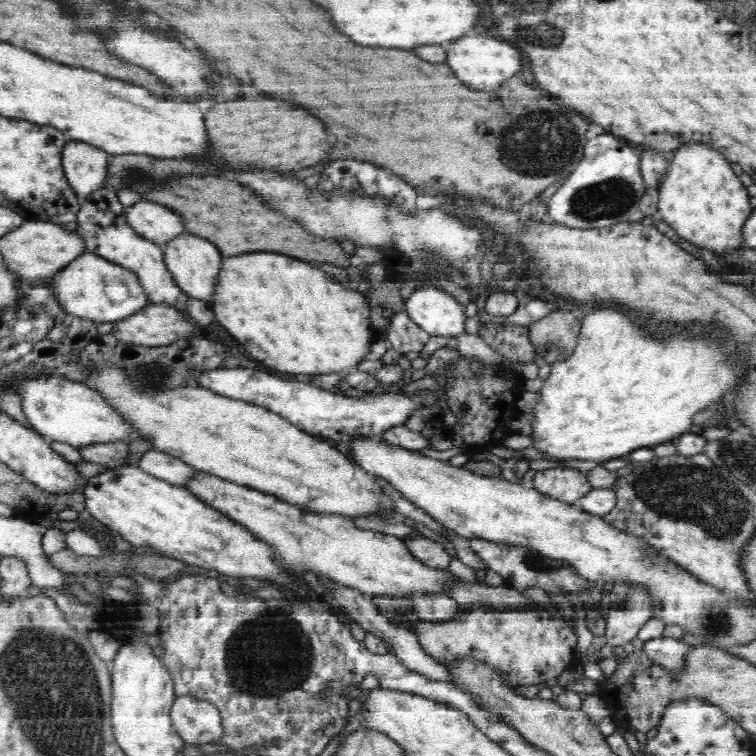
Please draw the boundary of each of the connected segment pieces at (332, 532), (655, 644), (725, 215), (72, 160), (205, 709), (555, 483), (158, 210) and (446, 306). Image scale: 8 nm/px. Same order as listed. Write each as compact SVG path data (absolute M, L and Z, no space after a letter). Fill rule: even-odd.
M204 471L196 473L184 488L190 493L194 492L194 496L210 506L220 509L225 516L232 517L238 524L245 525L261 540L278 544L282 560L286 560L286 564L290 564L294 572L306 574L312 571L320 577L371 596L387 594L396 598L404 598L410 594L452 592L452 586L462 582L450 569L434 569L418 561L404 540L393 535L360 529L352 519L346 519L342 515L304 511L294 507L294 504L282 502L274 495L243 487Z
M662 637L643 642L642 650L648 658L669 672L673 676L673 680L678 680L678 676L684 670L684 664L686 664L686 658L688 658L688 652L692 650L692 646L683 640Z
M682 148L678 154L668 153L669 165L659 184L659 201L657 204L658 215L664 216L664 222L668 222L682 238L686 238L692 244L698 244L702 248L716 250L720 254L732 252L742 248L746 222L754 212L747 188L736 178L732 172L728 160L724 156L718 156L714 148Z
M70 139L63 145L63 171L80 200L105 187L109 160L109 153L82 140Z
M178 696L170 716L176 732L188 744L217 743L223 734L220 713L214 704L193 696Z
M567 467L538 471L529 487L538 490L543 495L571 505L577 505L578 500L589 495L593 490L587 474Z
M143 200L125 208L126 221L138 236L164 246L169 240L185 232L184 221L177 212Z
M422 288L413 292L405 302L406 314L431 336L464 334L462 306L440 288Z

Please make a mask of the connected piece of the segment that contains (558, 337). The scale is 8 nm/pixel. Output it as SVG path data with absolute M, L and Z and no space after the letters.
M558 309L549 315L536 320L528 326L529 339L533 344L534 350L537 352L540 361L545 360L549 365L556 364L560 358L566 358L574 352L576 348L576 340L580 336L581 320L575 319L568 310Z

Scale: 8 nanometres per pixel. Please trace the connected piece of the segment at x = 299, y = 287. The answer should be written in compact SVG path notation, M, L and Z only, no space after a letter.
M256 252L246 256L226 258L226 268L221 268L222 276L217 276L216 292L209 304L216 317L242 346L250 348L250 354L258 358L272 358L274 370L290 374L330 374L348 366L356 366L364 360L372 348L370 330L370 308L364 304L360 291L352 292L332 282L332 278L300 260L292 260L282 254Z

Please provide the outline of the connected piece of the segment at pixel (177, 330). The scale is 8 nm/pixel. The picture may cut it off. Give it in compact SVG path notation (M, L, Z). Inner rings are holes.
M152 302L144 310L130 315L128 319L116 321L111 333L116 336L117 340L126 345L166 346L180 340L180 338L196 334L196 328L186 318L186 312L182 313L180 309L174 308L173 305L154 304Z

